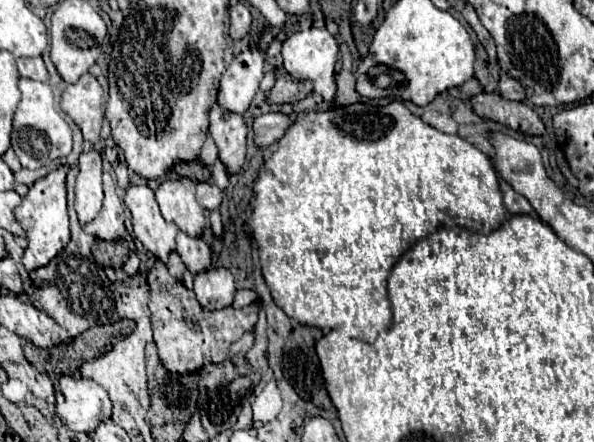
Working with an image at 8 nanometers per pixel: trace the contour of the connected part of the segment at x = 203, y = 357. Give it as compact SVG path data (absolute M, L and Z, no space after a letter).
M155 261L155 265L149 269L147 281L151 287L149 307L153 313L155 343L163 367L171 373L193 373L207 363L223 363L231 343L241 339L241 335L251 331L257 323L257 311L261 309L259 299L243 309L223 307L217 311L207 311L199 305L195 293L175 279L161 261Z

